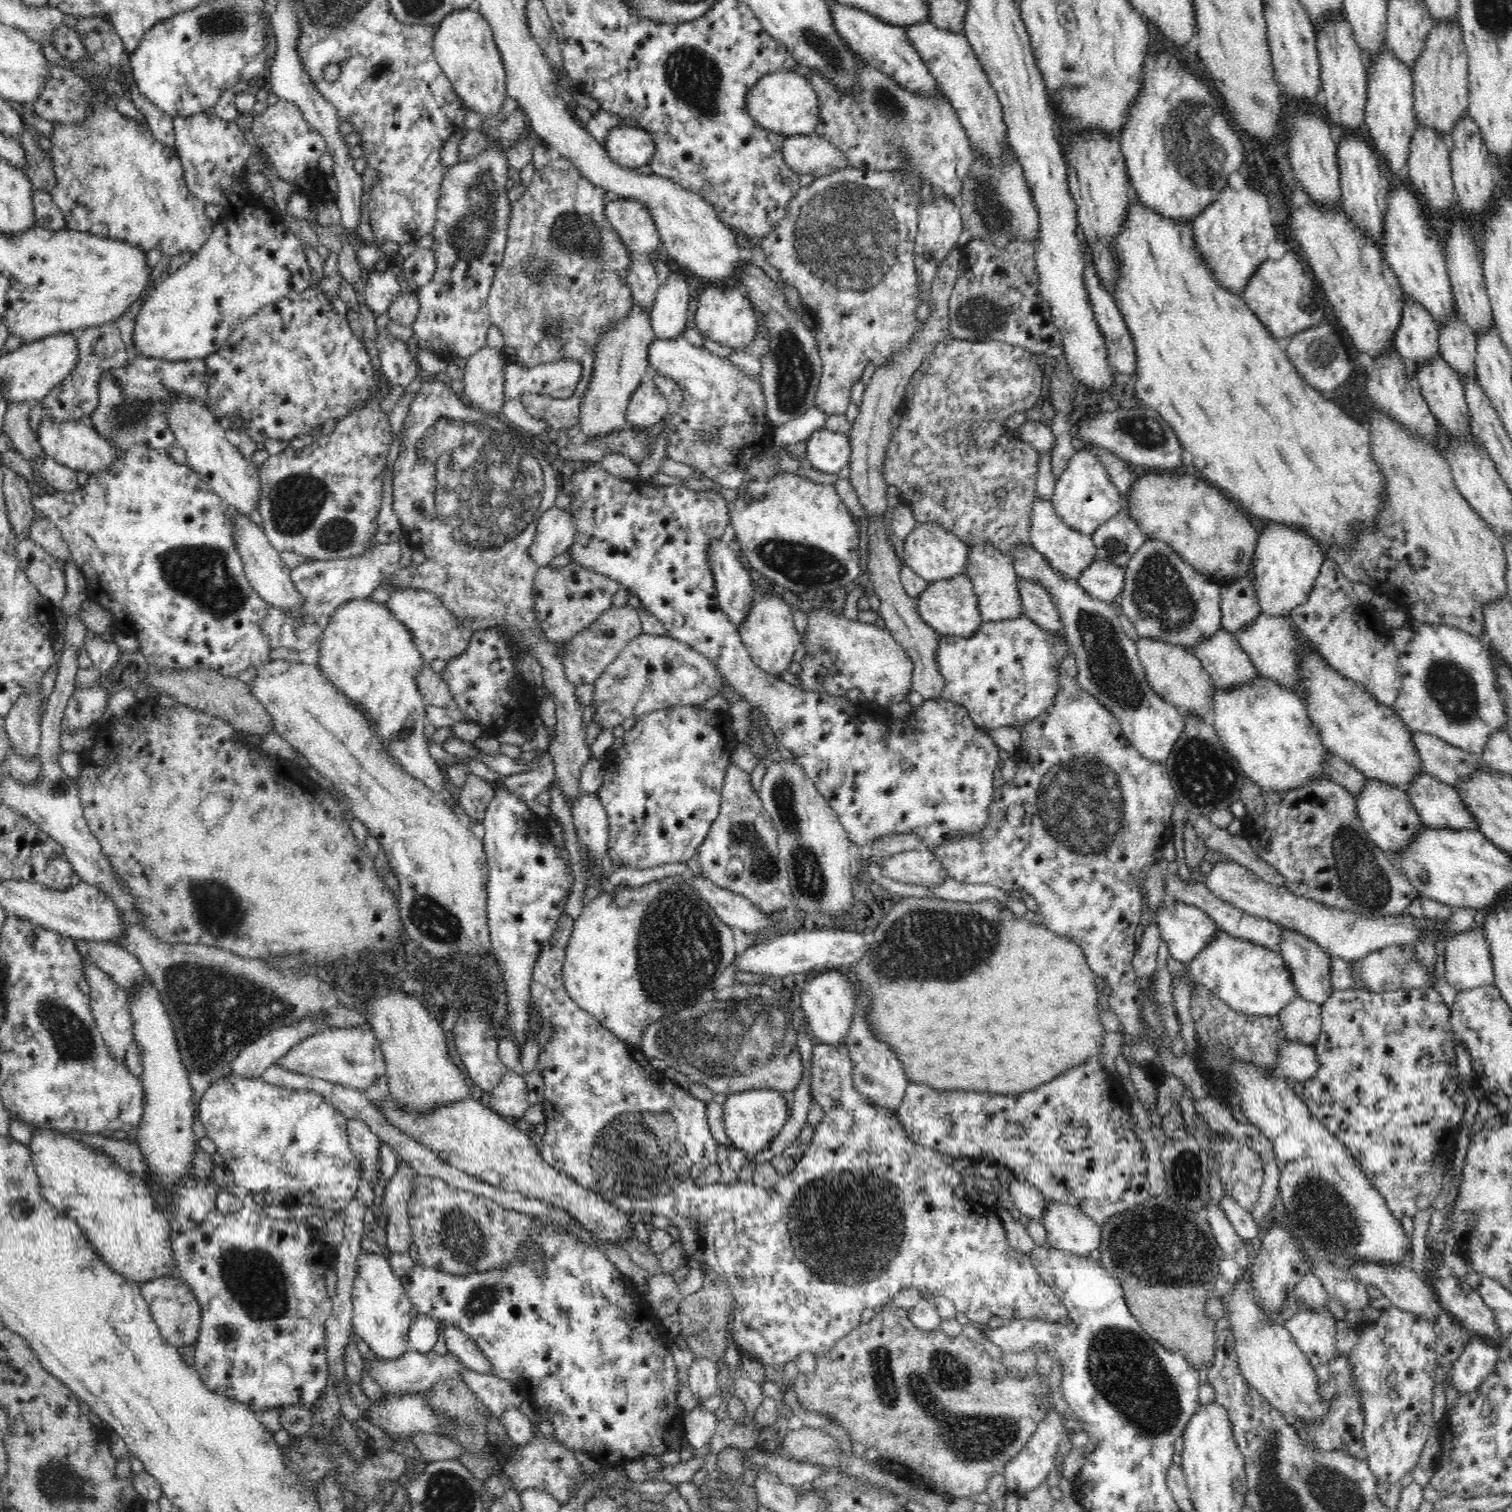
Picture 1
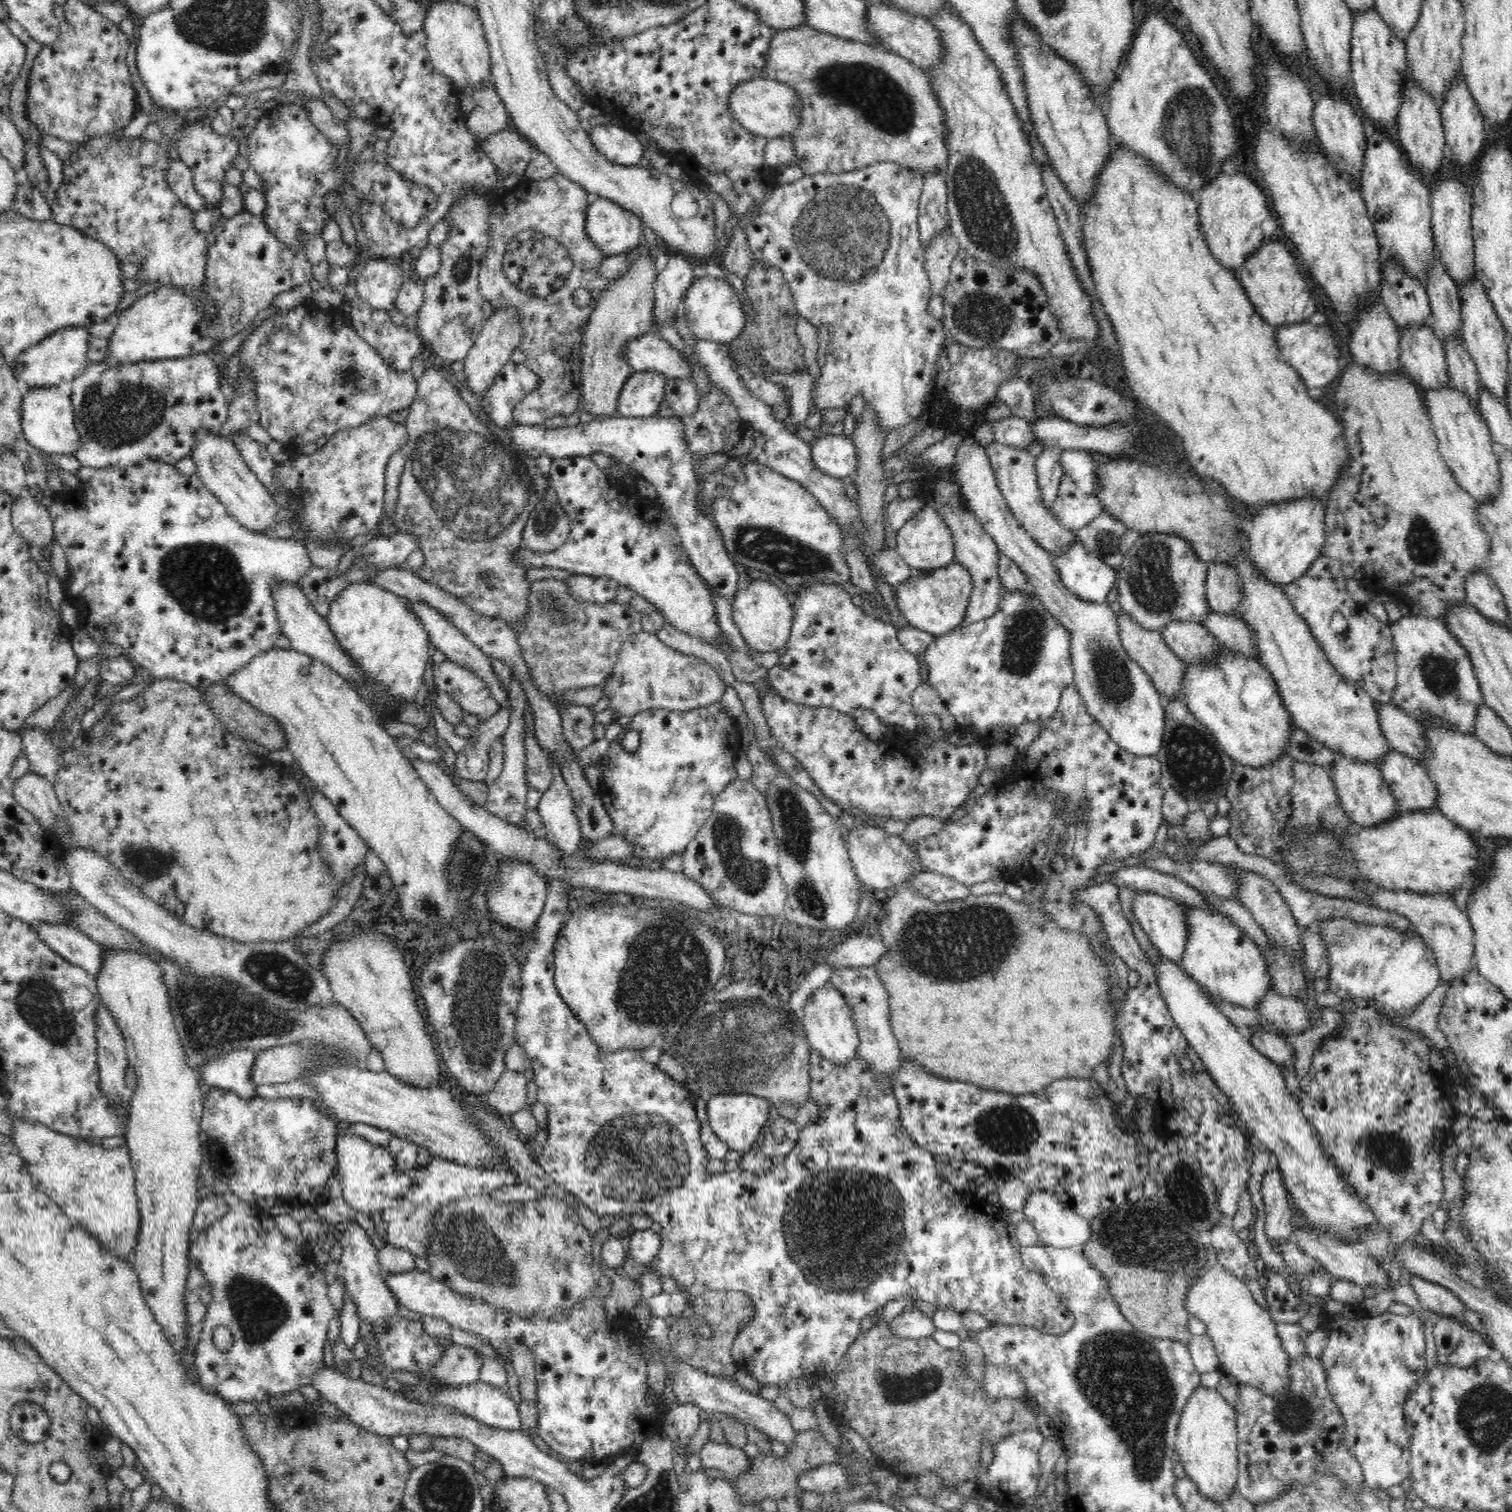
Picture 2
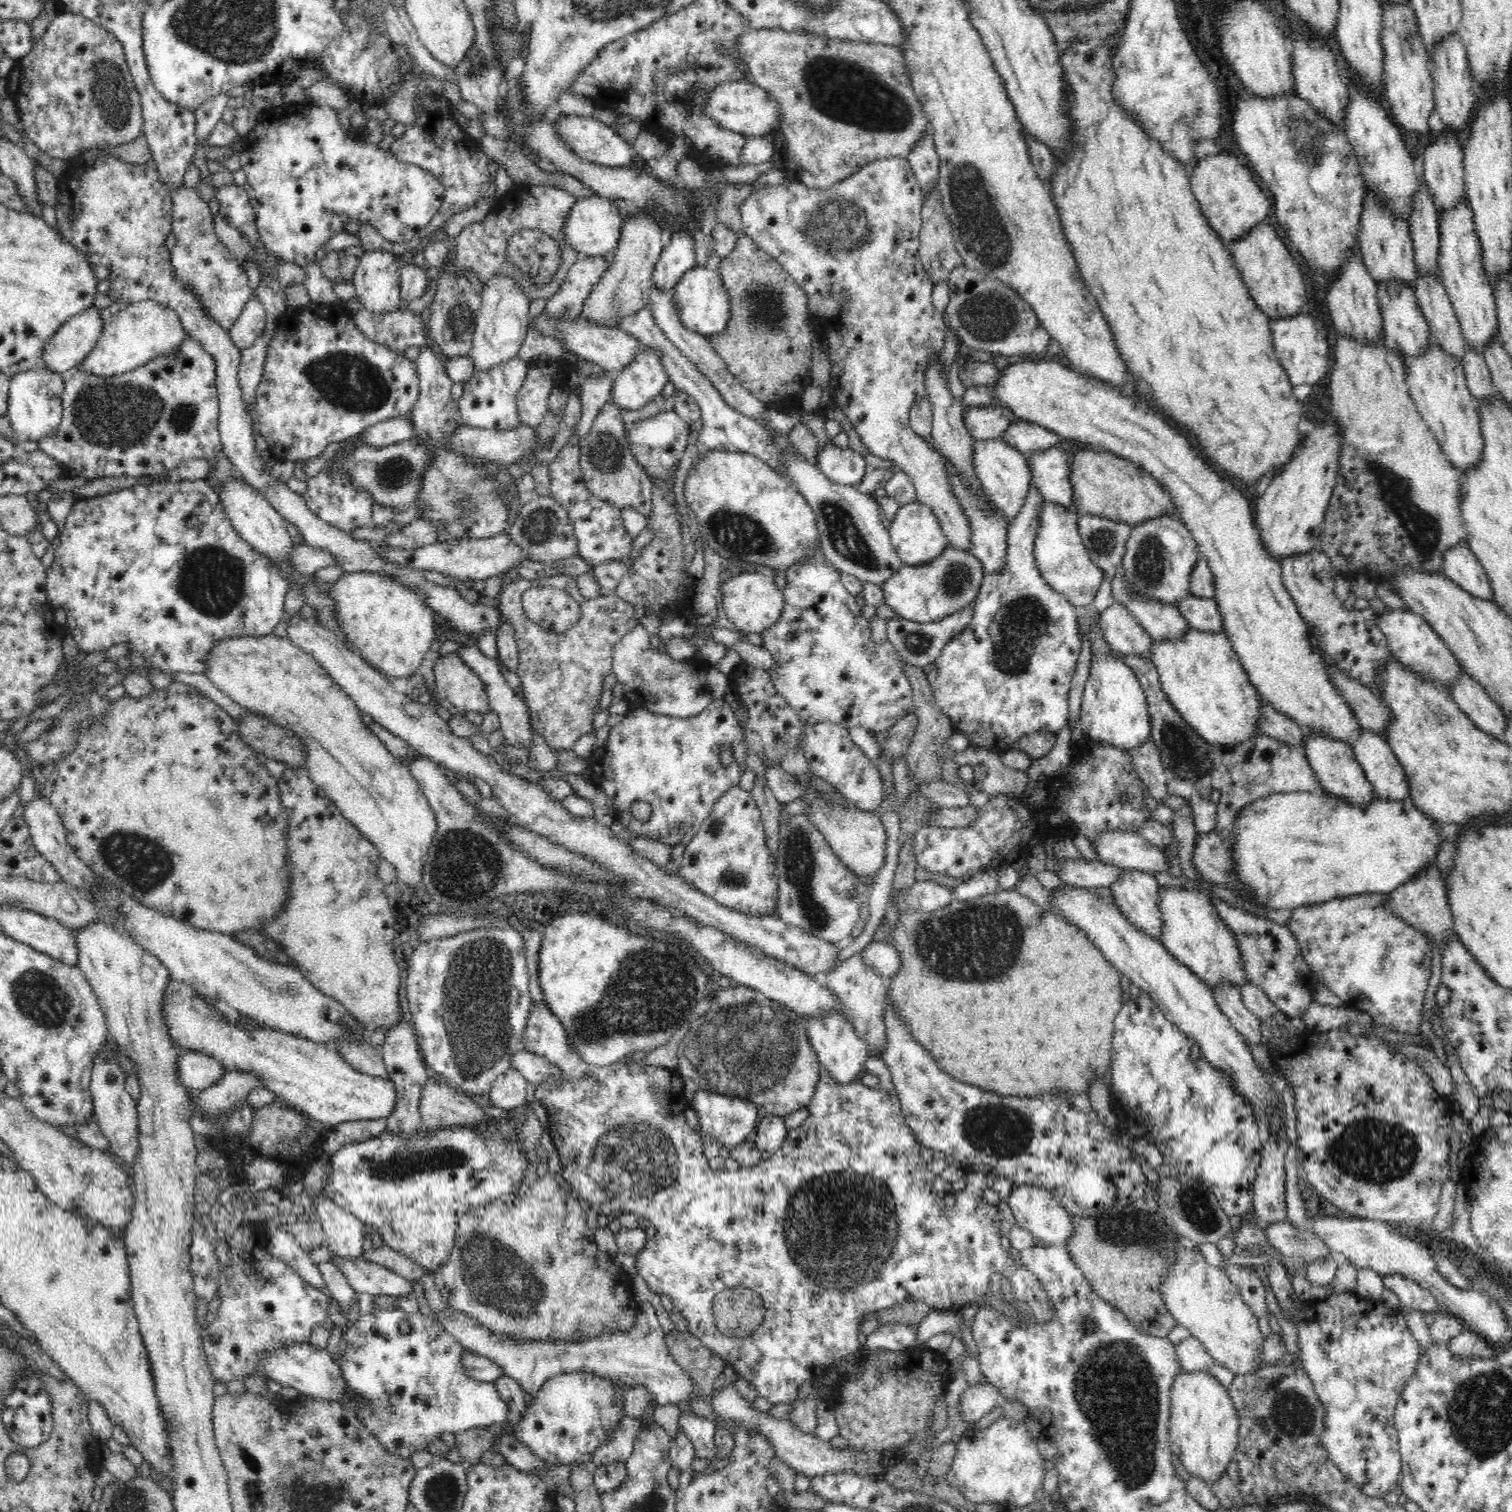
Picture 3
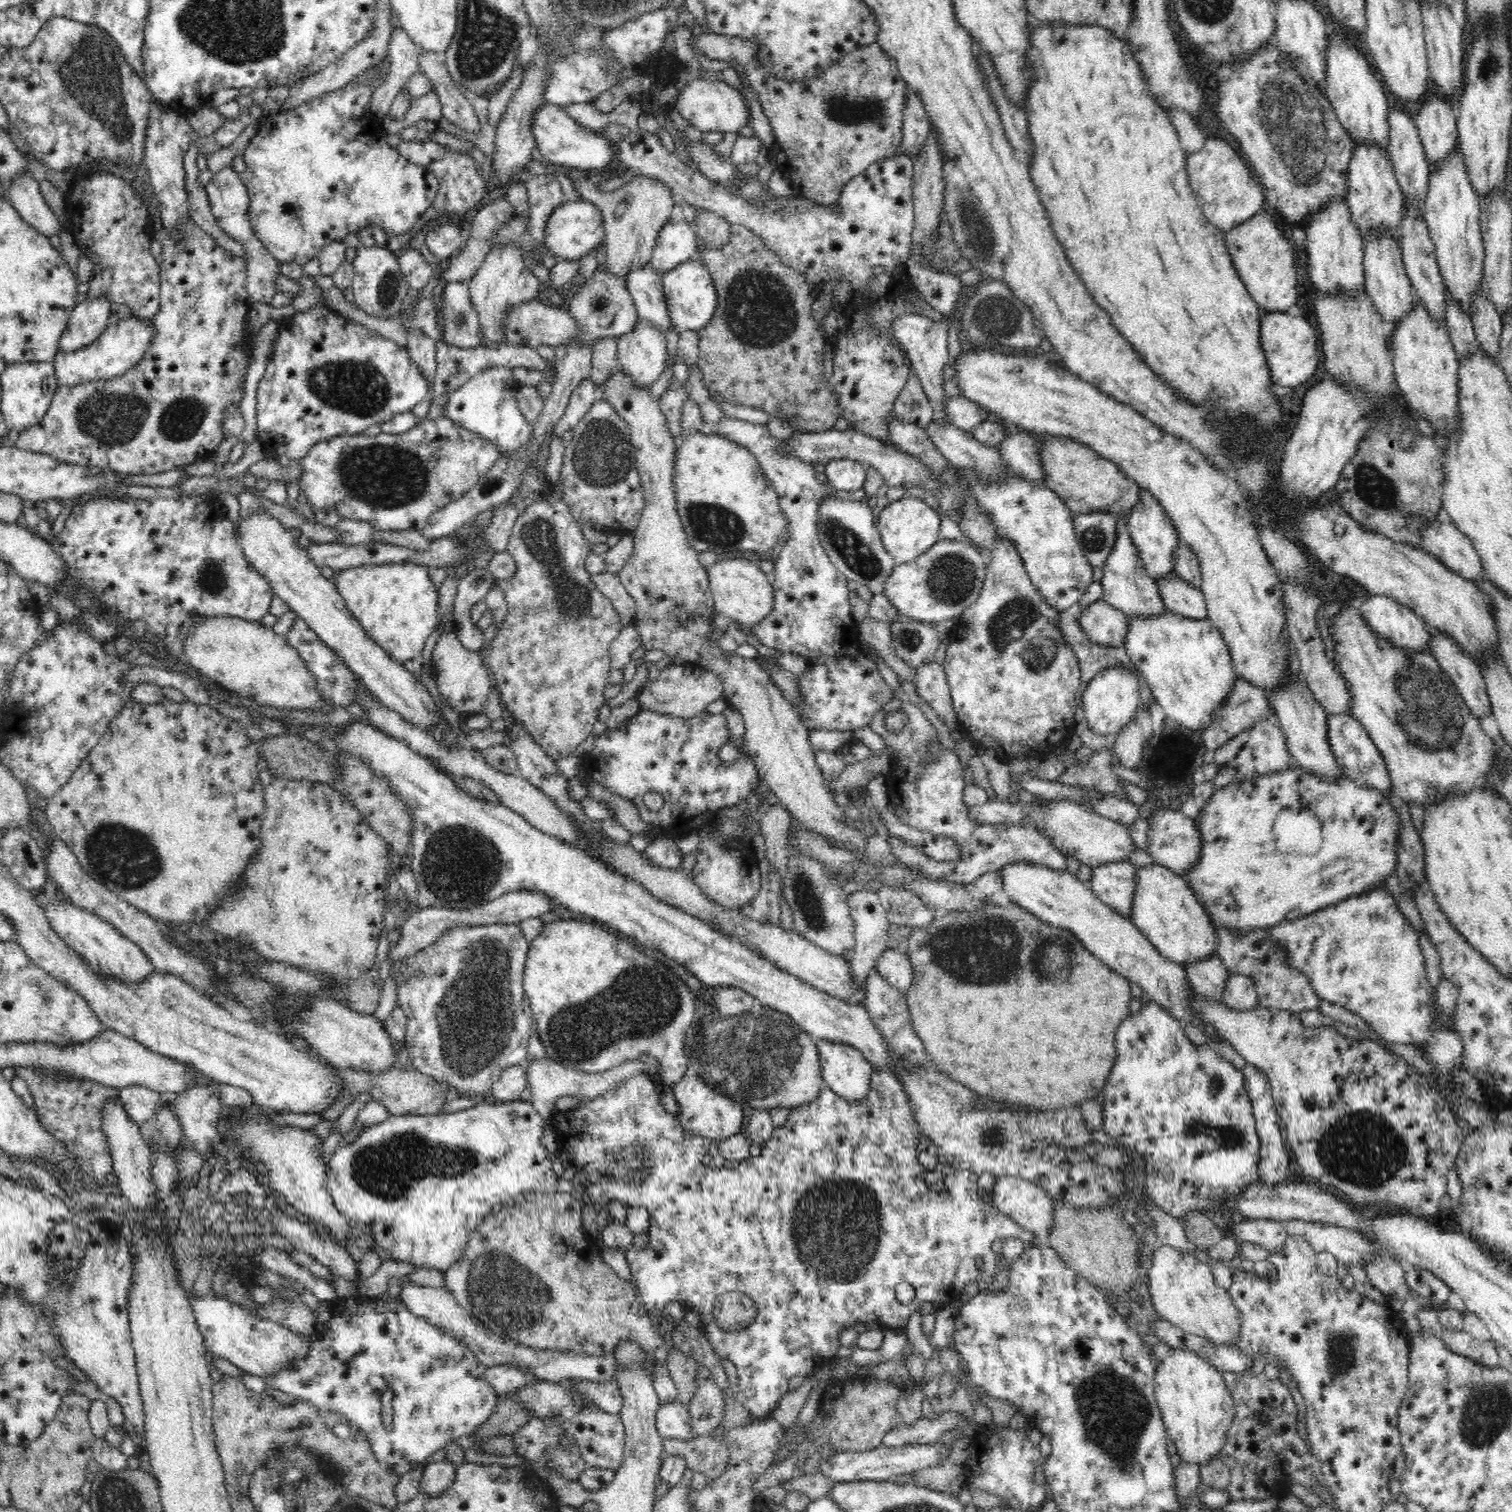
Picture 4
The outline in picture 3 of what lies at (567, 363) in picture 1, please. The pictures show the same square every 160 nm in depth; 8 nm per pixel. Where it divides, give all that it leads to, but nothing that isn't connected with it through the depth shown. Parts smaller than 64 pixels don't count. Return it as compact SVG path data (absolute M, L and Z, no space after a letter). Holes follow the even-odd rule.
M518 356L505 363L490 367L488 371L476 371L465 382L459 399L462 423L470 427L491 428L492 430L512 430L523 426L517 408L517 396L527 376L528 362Z

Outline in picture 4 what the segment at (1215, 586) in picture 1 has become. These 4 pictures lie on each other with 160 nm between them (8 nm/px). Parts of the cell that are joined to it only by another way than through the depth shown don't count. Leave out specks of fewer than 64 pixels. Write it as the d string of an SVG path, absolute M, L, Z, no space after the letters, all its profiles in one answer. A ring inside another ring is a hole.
M1148 490L1139 492L1138 502L1133 506L1133 511L1128 515L1128 532L1138 555L1144 563L1144 568L1152 579L1162 578L1174 573L1174 551L1180 540L1176 527L1170 518L1164 513L1158 499Z

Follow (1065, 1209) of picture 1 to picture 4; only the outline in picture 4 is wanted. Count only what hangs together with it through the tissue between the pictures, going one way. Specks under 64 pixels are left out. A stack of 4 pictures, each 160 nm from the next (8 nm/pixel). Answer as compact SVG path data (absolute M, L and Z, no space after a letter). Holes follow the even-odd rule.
M1004 1175L996 1178L993 1196L990 1197L990 1200L1000 1212L1009 1216L1016 1224L1019 1224L1027 1231L1032 1231L1040 1246L1048 1246L1047 1242L1051 1226L1053 1225L1055 1206L1053 1199L1048 1196L1041 1186L1020 1177Z

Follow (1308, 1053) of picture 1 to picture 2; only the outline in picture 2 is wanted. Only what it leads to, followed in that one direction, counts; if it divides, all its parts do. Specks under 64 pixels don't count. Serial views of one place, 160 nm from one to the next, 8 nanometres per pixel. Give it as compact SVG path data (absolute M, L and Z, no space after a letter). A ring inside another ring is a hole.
M1260 1029L1251 1034L1250 1042L1253 1047L1270 1060L1274 1061L1278 1066L1281 1064L1294 1064L1294 1047L1291 1043L1286 1043L1284 1039L1276 1032Z

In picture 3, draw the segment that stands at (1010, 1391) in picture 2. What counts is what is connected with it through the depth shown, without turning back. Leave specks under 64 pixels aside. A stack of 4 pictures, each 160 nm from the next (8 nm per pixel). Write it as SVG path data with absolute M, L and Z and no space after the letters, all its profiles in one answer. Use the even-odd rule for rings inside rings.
M984 1380L977 1386L968 1387L961 1396L960 1413L967 1423L976 1423L993 1408L1005 1402L1005 1397Z

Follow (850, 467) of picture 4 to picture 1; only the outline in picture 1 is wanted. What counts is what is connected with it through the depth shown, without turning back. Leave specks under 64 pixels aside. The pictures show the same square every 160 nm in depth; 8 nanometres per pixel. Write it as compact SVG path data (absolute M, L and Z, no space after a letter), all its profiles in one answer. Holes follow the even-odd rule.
M826 428L815 430L806 440L806 463L820 472L847 472L851 458L849 435Z

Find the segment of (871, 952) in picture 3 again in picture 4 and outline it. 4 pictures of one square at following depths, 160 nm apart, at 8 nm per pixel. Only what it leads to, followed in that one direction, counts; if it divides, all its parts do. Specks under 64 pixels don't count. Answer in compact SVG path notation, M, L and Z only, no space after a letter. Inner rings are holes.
M886 949L878 958L876 969L895 989L906 995L914 982L914 969L908 954L902 954L898 949Z

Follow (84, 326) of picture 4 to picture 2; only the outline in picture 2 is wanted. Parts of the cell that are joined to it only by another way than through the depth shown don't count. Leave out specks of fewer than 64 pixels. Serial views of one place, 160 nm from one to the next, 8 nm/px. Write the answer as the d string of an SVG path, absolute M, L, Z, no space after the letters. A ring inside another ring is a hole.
M74 325L61 328L53 332L50 336L40 340L38 344L34 344L22 352L16 358L15 372L29 385L29 388L57 388L62 382L73 382L77 378L80 371L83 370L90 362L88 362L88 327L82 325Z

